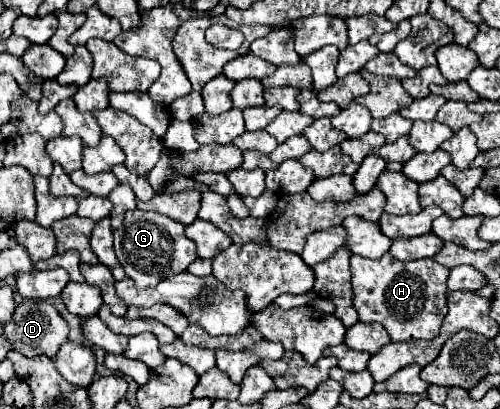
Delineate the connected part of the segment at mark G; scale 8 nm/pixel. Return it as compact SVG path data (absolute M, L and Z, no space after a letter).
M128 211L122 225L114 231L114 253L124 267L126 275L134 279L138 289L154 287L164 277L178 275L188 269L188 265L198 257L194 243L184 235L184 225L172 221L170 217L158 215L154 211Z

